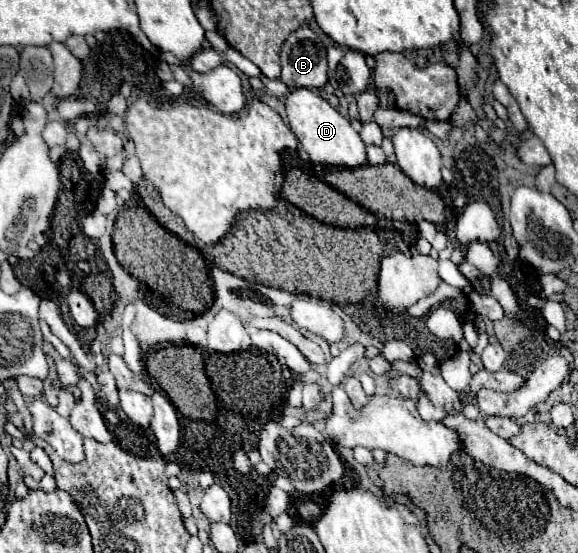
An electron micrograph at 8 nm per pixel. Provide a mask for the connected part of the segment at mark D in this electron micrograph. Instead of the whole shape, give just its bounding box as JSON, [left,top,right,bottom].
[286,89,368,169]

